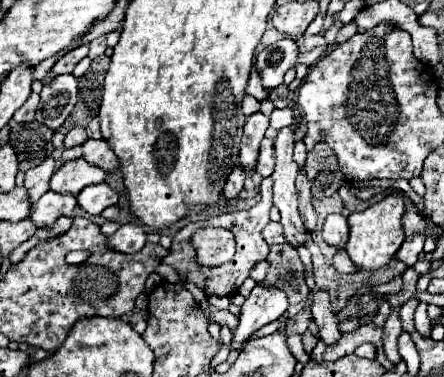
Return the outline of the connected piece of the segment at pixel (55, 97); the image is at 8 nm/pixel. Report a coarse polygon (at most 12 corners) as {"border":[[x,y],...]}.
{"border":[[56,76],[40,92],[36,120],[56,132],[78,100],[78,80]]}

